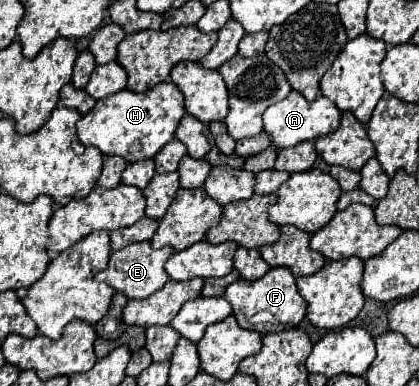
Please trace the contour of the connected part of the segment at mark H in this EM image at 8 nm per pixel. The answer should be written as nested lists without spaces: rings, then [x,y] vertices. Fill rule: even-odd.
[[[160,83],[144,93],[124,89],[100,99],[94,109],[78,121],[78,141],[82,145],[98,147],[102,155],[120,155],[126,161],[152,159],[174,139],[174,131],[184,113],[184,99],[172,83]]]

